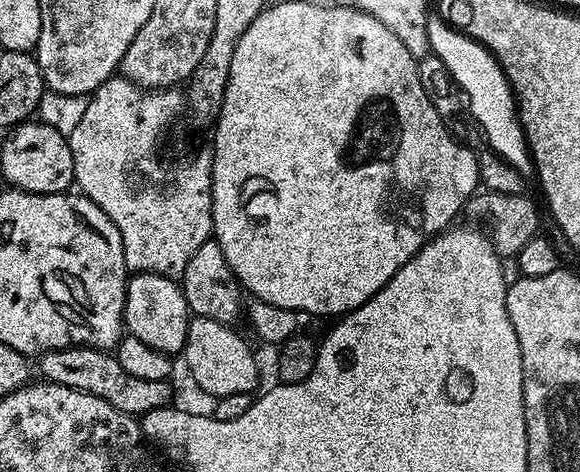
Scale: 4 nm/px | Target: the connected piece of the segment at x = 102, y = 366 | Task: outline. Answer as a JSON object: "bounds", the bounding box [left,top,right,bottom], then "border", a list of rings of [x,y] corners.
{"bounds":[37,346,174,418],"border":[[[71,346],[43,352],[37,357],[38,368],[43,372],[45,379],[51,384],[68,386],[72,390],[80,390],[84,394],[96,394],[96,398],[104,398],[108,406],[116,406],[129,416],[140,418],[157,408],[167,407],[174,396],[170,389],[169,379],[153,381],[151,379],[136,378],[124,372],[120,362],[114,354],[100,348],[84,348]]]}

